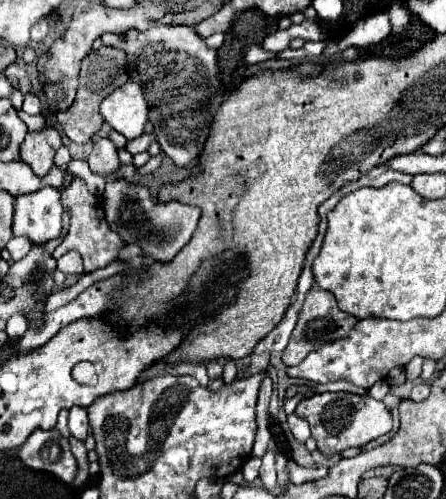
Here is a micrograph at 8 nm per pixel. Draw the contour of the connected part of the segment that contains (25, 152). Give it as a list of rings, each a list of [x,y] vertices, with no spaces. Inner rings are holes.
[[[55,128],[29,132],[19,150],[19,160],[29,164],[37,176],[45,176],[53,166],[53,156],[61,146],[61,136]]]

